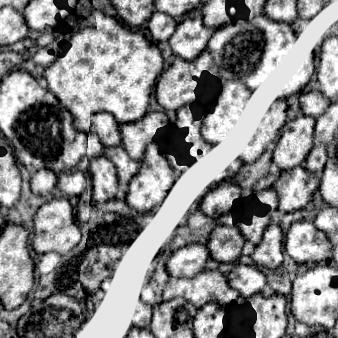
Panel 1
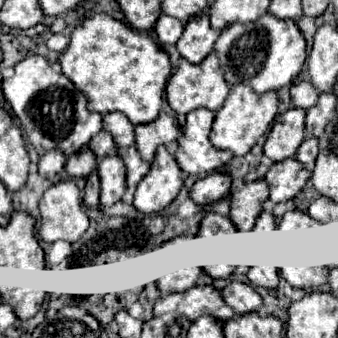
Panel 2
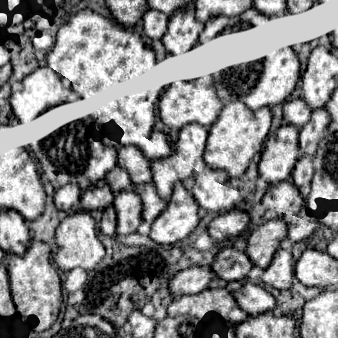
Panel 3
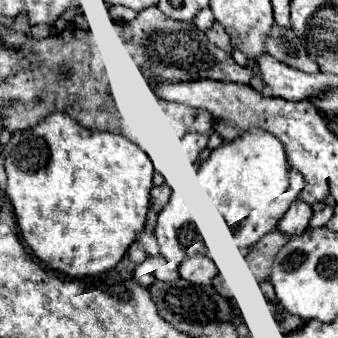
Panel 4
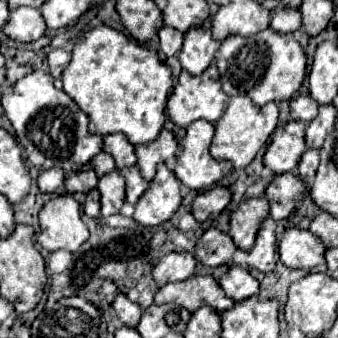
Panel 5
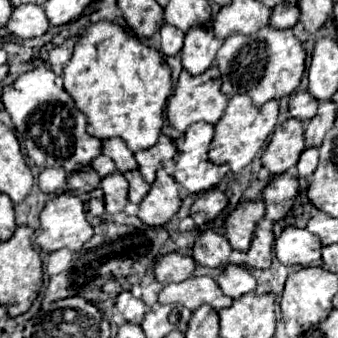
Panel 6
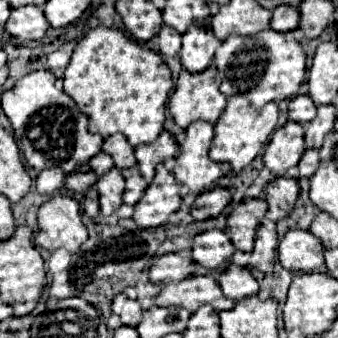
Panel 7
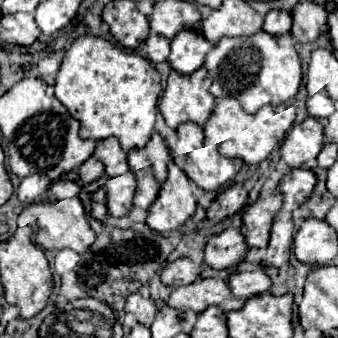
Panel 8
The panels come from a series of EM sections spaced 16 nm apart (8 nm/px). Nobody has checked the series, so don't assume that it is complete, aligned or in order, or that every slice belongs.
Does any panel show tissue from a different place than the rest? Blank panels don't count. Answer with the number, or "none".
4

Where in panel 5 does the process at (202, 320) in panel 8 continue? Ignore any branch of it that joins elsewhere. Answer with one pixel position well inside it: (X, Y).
(203, 333)

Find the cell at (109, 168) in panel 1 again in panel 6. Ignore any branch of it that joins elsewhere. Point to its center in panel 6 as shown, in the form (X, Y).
(115, 187)

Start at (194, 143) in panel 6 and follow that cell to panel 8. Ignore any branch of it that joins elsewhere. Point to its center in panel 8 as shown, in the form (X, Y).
(207, 168)

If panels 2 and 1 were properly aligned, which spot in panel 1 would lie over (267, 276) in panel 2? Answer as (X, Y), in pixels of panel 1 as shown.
(272, 255)

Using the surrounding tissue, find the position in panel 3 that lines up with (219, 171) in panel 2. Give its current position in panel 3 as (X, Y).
(238, 207)

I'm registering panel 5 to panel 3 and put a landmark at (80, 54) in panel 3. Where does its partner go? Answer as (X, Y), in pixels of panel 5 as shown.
(95, 69)

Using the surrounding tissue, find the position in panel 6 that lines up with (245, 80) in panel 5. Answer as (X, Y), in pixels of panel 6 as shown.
(246, 79)

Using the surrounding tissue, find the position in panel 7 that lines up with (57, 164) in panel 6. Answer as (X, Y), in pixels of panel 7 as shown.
(56, 165)

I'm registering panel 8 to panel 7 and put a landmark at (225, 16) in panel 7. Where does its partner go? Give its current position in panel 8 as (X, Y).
(217, 19)

